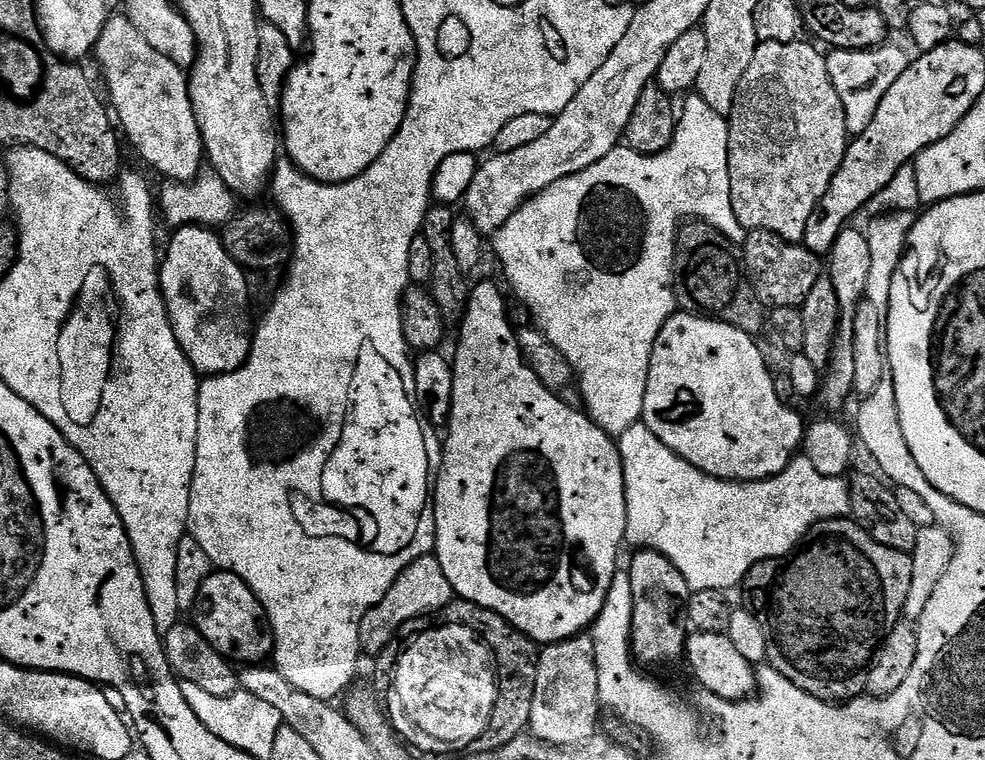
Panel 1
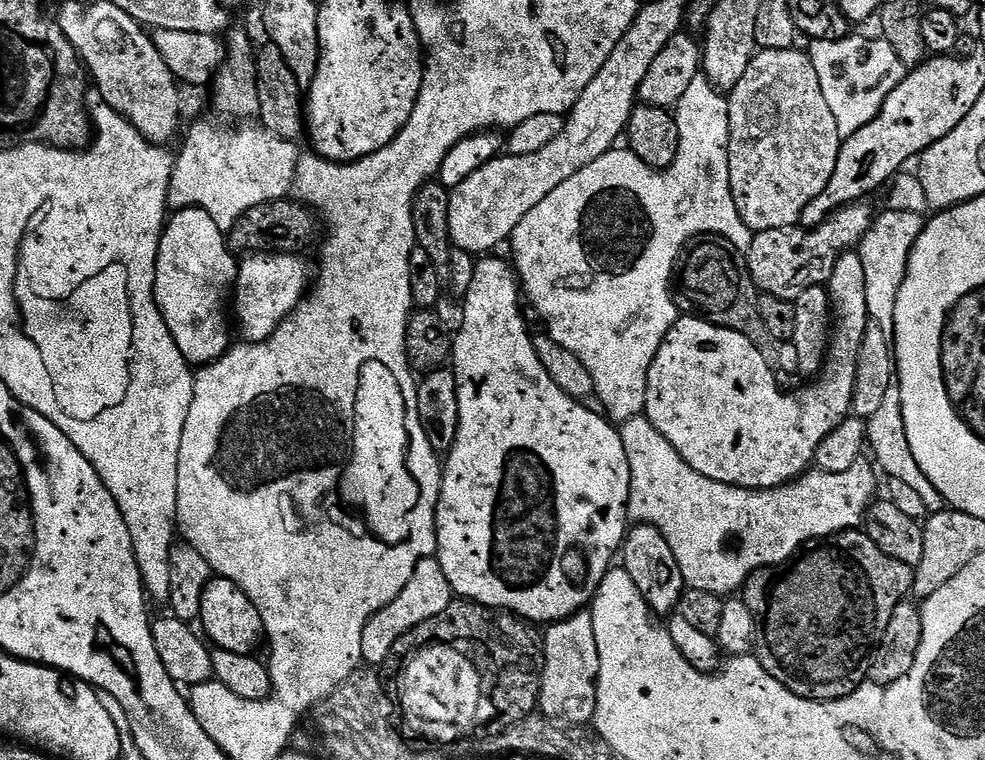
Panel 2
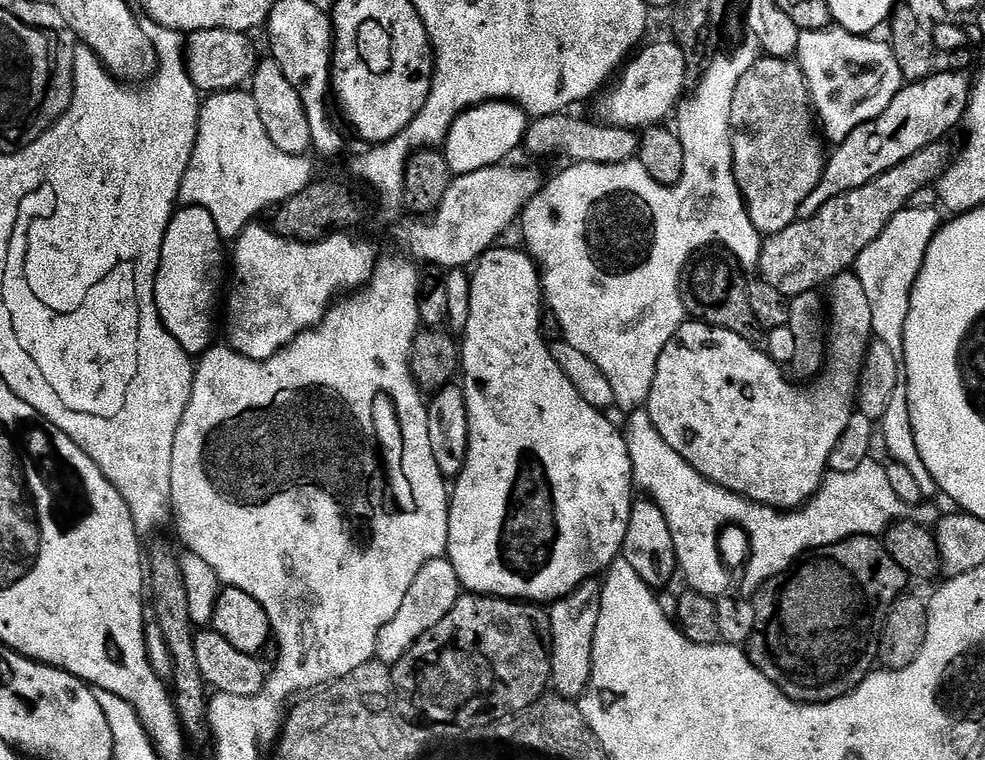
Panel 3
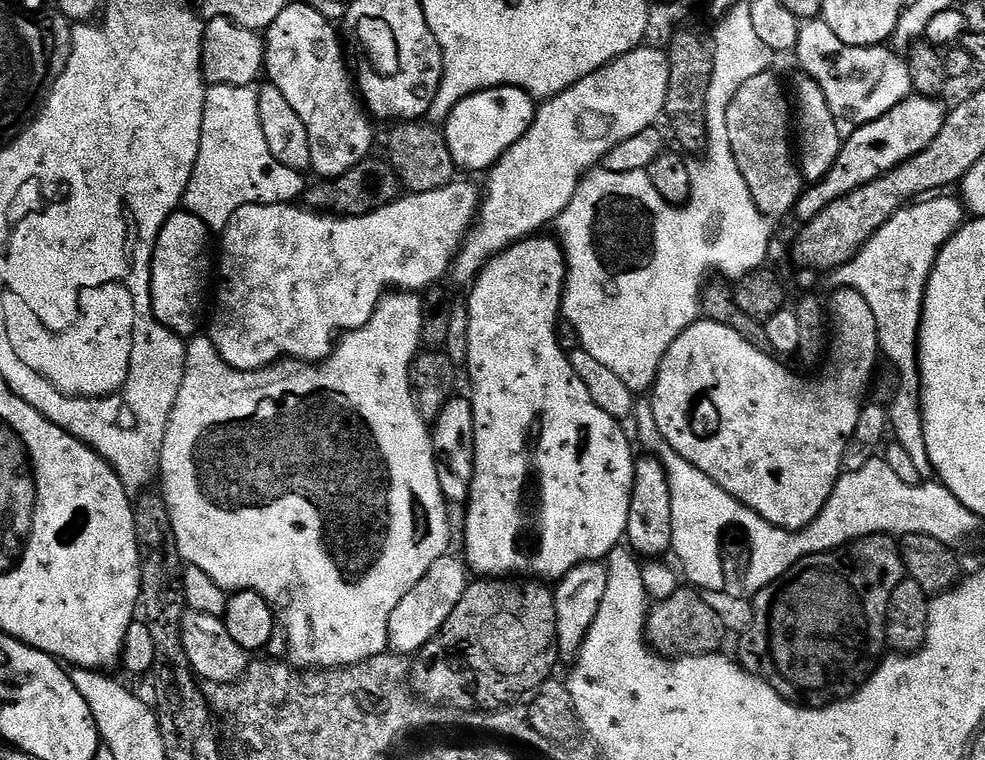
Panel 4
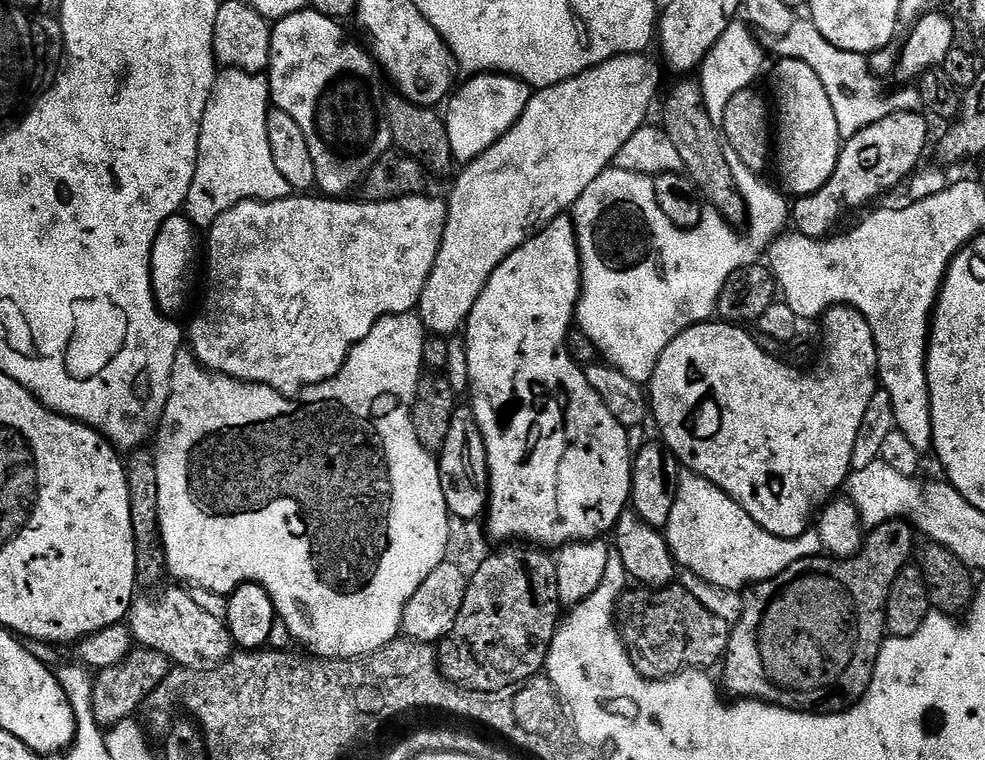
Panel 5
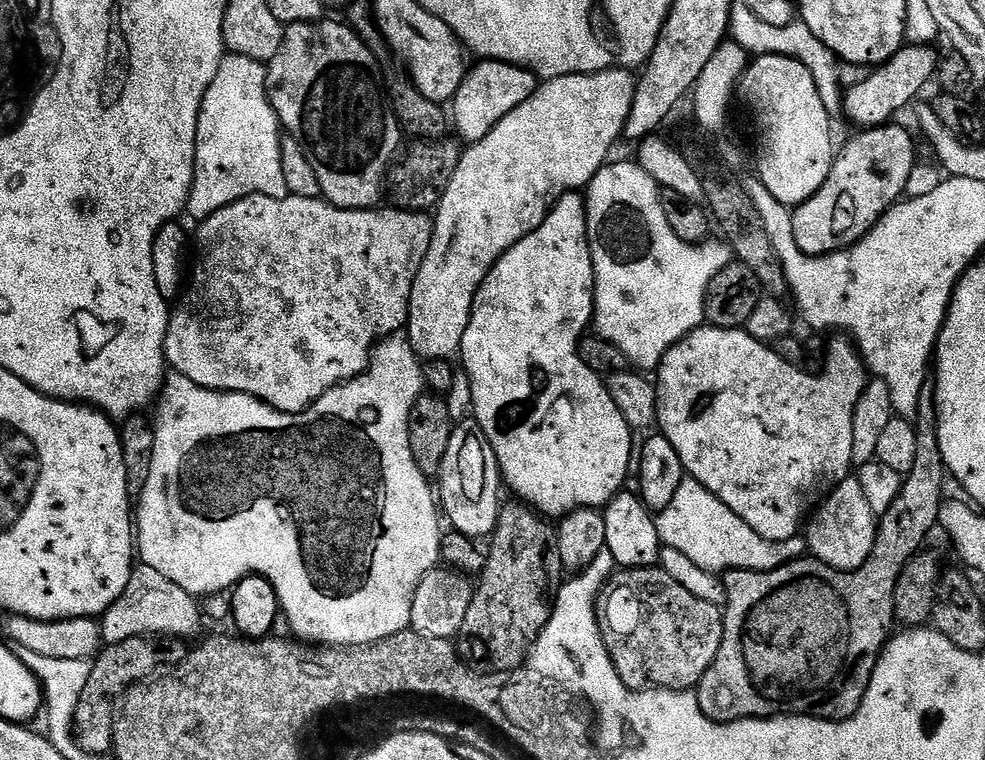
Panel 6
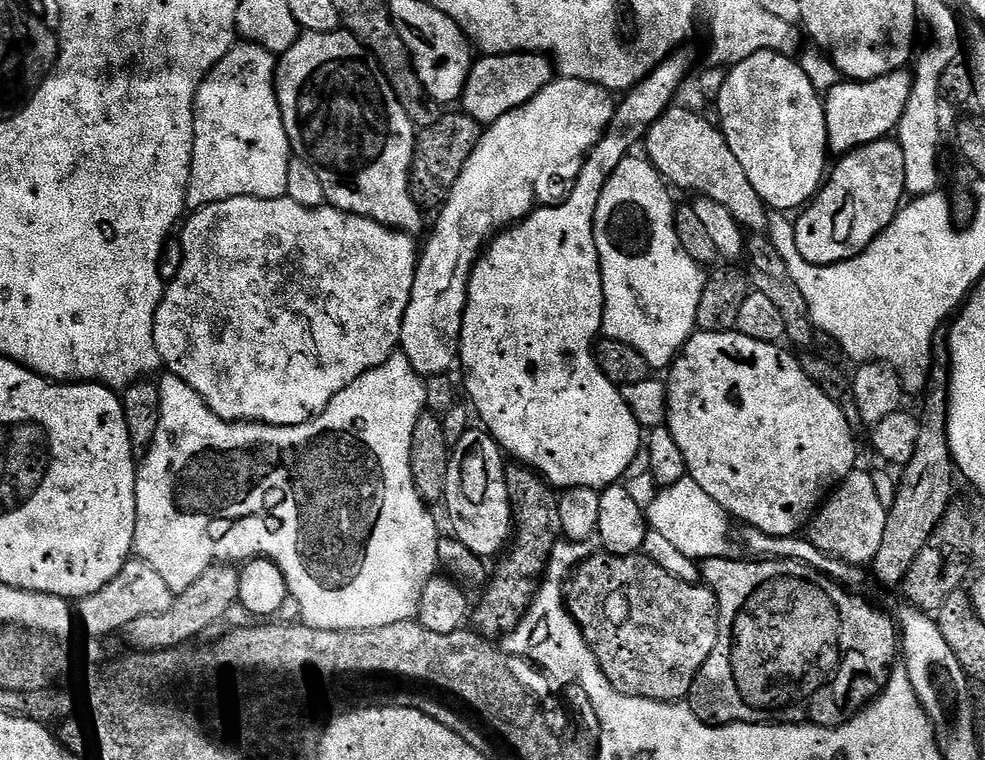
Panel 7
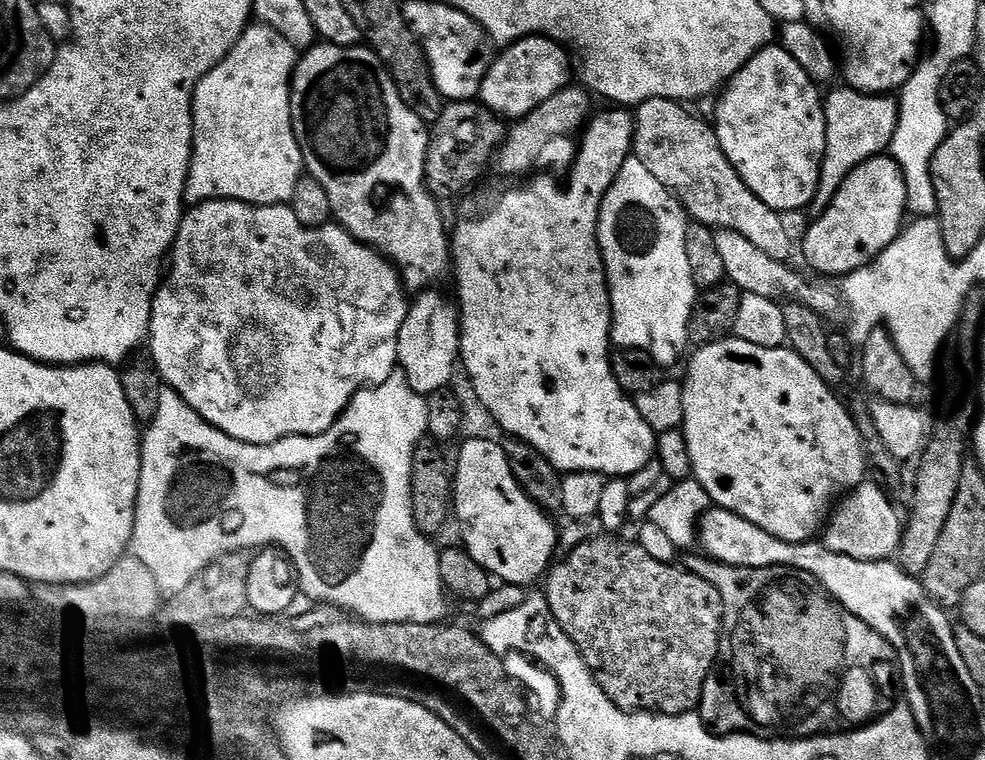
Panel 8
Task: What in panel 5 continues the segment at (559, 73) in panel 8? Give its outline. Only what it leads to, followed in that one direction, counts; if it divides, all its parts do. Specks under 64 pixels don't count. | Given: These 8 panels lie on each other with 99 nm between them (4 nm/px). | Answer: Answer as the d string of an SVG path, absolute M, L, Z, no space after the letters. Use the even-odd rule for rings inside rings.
M498 72L472 74L465 80L468 81L451 93L446 104L448 112L443 113L444 125L450 134L452 158L456 162L467 162L486 154L486 150L518 122L533 94L533 89L517 76L502 76Z

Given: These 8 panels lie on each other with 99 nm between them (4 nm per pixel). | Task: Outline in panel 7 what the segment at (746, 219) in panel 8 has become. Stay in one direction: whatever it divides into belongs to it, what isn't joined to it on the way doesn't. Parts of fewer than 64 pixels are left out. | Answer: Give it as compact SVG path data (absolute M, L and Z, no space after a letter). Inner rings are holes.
M670 107L664 111L662 118L658 118L658 122L654 122L654 126L650 126L642 141L642 148L645 148L643 151L647 159L651 160L669 185L677 184L680 188L689 188L696 196L714 198L714 202L726 206L726 210L734 214L745 230L760 234L767 229L769 209L758 190L750 186L746 170L742 170L738 158L734 158L734 150L730 150L723 132L713 121L711 124L706 117L688 108Z

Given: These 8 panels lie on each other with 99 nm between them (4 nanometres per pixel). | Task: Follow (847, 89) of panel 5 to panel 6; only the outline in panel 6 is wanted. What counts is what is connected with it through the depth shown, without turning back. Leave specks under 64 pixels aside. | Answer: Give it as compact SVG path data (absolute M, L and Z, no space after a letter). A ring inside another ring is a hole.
M733 3L730 23L731 39L742 46L745 52L753 57L757 56L785 56L794 58L810 70L814 82L818 86L818 94L822 94L822 102L826 106L828 115L836 118L844 111L844 98L840 80L836 77L836 64L838 58L818 38L814 38L814 30L806 26L803 22L793 22L790 26L769 26L767 22L762 22L752 11L746 10L746 6L740 3Z

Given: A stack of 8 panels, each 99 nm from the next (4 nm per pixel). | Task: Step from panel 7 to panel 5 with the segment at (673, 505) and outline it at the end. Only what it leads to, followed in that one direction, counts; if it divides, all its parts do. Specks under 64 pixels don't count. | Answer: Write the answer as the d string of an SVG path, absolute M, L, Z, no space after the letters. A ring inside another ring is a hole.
M687 470L680 474L666 539L681 569L698 574L698 578L706 578L706 582L714 582L714 586L737 590L772 580L782 574L782 570L794 566L794 562L819 556L822 552L819 531L806 531L793 540L778 538L762 530L762 526L758 526L758 522L718 486Z

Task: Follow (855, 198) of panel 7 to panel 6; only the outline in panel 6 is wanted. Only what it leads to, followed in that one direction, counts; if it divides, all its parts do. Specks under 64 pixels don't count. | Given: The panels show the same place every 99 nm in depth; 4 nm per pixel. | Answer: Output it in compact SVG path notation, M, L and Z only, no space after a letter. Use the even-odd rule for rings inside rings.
M896 122L857 133L841 152L839 149L835 153L832 169L824 185L806 202L795 205L792 212L794 242L798 242L798 250L802 250L807 256L828 256L857 244L892 209L893 204L907 193L904 191L907 190L908 183L912 180L912 171L916 168L916 144L912 141L911 134L906 129L899 128Z

